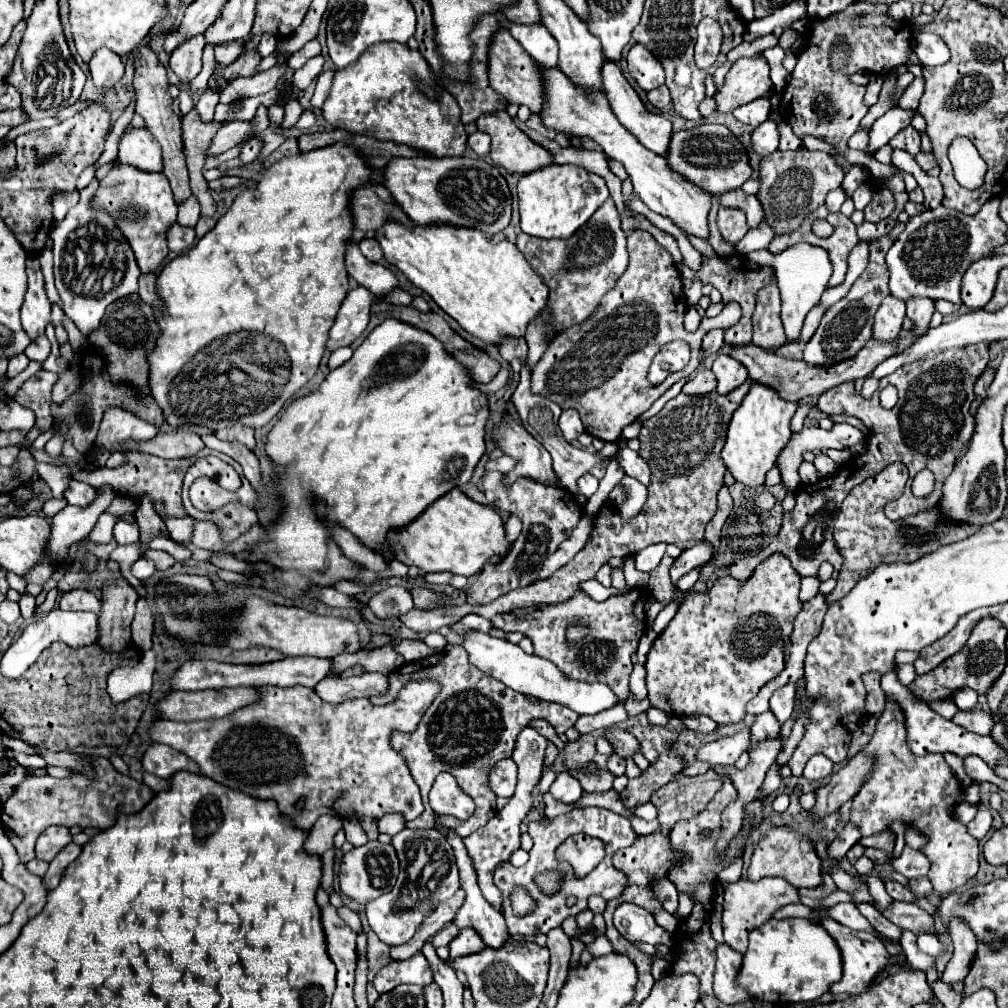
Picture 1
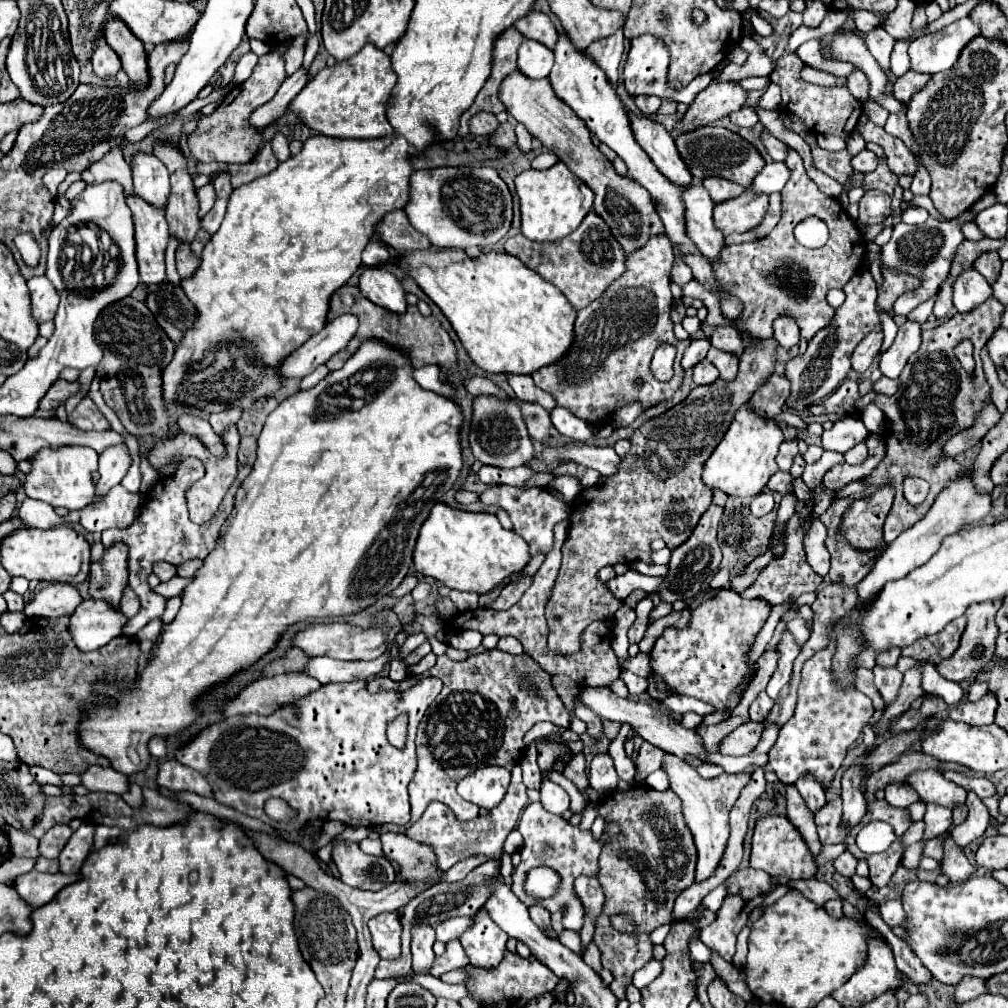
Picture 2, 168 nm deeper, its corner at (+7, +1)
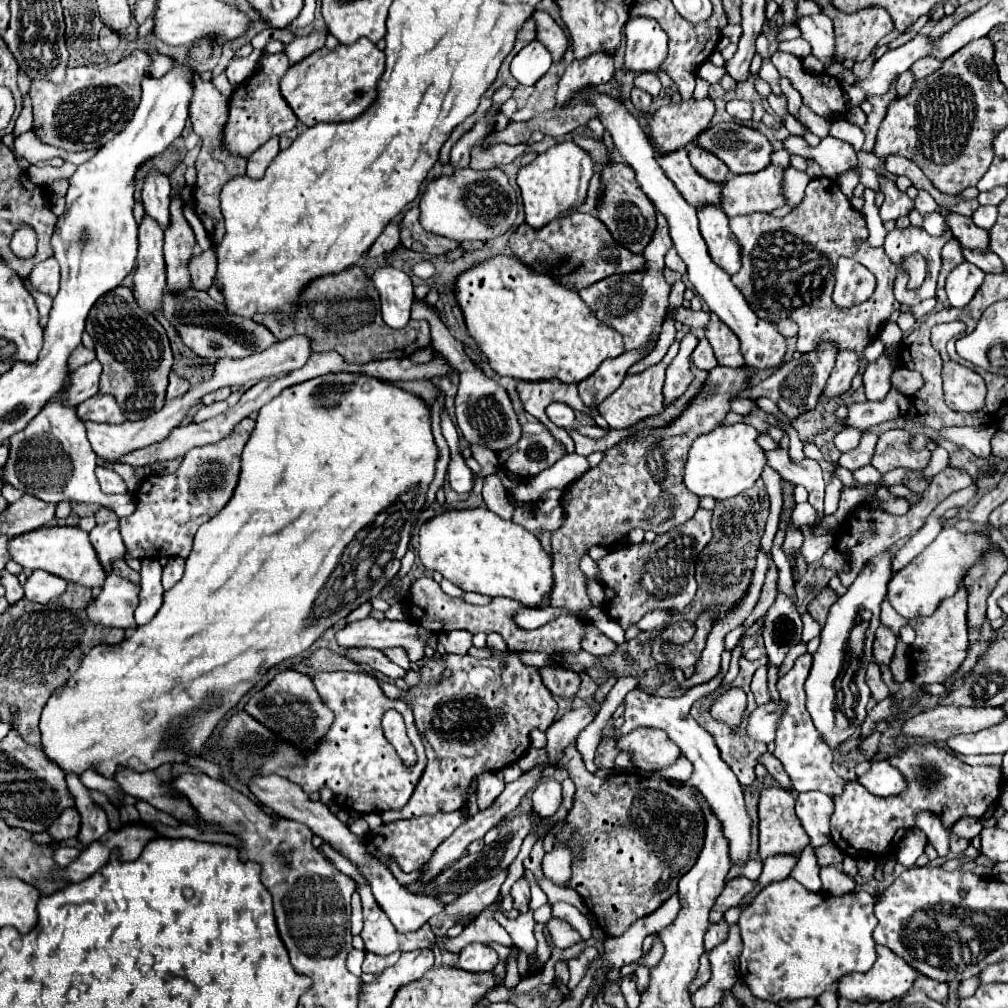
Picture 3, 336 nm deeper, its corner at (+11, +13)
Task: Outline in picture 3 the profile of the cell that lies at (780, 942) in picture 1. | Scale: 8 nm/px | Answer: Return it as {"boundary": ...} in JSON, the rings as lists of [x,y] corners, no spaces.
{"boundary":[[[793,877],[769,883],[739,917],[743,937],[743,953],[739,957],[741,979],[755,997],[777,1003],[781,999],[816,999],[817,995],[835,985],[845,973],[869,971],[869,967],[875,963],[873,931],[877,927],[877,917],[873,907],[875,899],[867,891],[853,891],[841,897],[831,897],[823,891],[815,893],[805,889]]]}

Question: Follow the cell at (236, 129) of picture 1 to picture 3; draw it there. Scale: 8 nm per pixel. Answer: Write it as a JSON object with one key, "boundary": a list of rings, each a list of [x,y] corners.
{"boundary":[[[313,31],[309,37],[295,37],[289,45],[285,45],[285,55],[289,57],[289,63],[295,65],[307,55],[321,49],[325,45],[325,35],[327,31]]]}

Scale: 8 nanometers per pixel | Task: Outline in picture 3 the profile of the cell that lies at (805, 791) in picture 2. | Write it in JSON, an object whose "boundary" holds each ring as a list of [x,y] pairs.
{"boundary":[[[807,791],[797,795],[795,803],[797,817],[811,837],[811,845],[819,847],[829,843],[829,815],[833,813],[833,801],[829,795],[819,791]]]}

